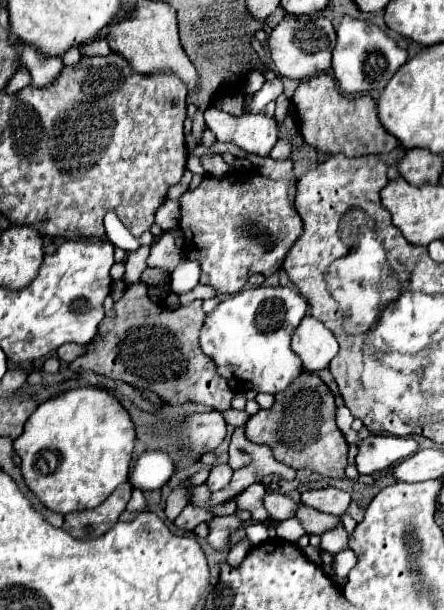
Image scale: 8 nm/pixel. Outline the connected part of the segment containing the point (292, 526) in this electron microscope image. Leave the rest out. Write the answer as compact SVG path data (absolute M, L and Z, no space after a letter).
M286 519L286 521L282 521L278 527L276 527L276 533L278 533L278 537L282 537L284 541L292 541L292 543L296 543L306 531L302 529L302 525L298 523L298 519Z

